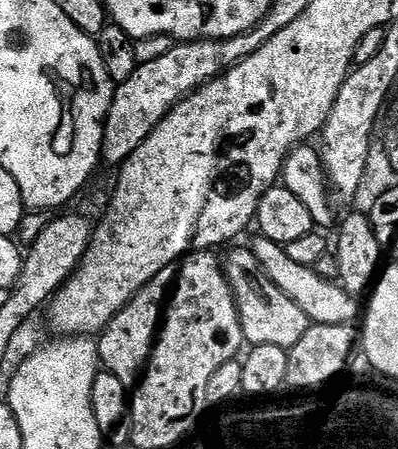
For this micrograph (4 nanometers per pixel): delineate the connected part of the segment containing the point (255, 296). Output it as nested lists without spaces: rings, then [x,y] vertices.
[[[247,271],[226,272],[227,284],[231,287],[231,295],[237,305],[244,340],[251,345],[277,345],[288,349],[297,345],[297,341],[301,341],[301,337],[305,337],[307,330],[312,327],[311,318],[294,301],[289,301],[289,297],[285,297],[285,293],[277,289],[277,285],[255,275],[250,275]]]

